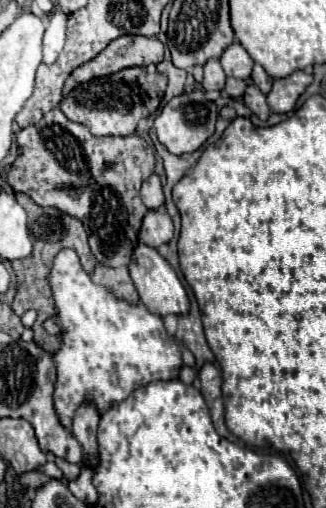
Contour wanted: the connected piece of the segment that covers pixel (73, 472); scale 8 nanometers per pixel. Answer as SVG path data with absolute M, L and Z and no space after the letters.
M55 459L55 465L63 471L63 477L67 479L67 481L73 481L73 479L77 479L79 477L79 473L81 473L81 467L79 465L71 465L71 463L67 463L65 459Z

